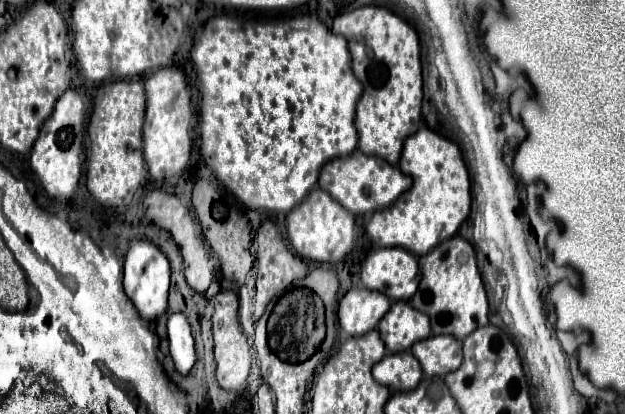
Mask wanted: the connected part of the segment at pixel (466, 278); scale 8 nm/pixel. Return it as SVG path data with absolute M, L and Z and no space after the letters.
M454 235L428 255L418 257L418 261L422 279L416 295L410 299L410 305L430 317L432 333L446 333L454 335L456 339L464 339L478 327L488 325L488 297L476 263L476 251L470 241Z

